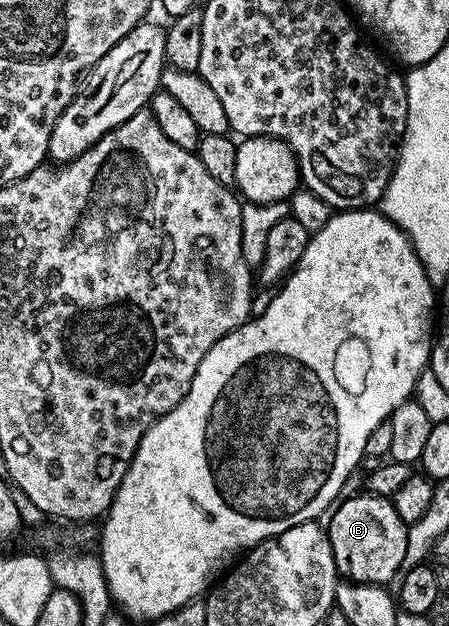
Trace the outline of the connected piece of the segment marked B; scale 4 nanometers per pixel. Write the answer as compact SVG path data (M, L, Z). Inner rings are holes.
M362 494L346 503L338 502L332 512L332 519L327 523L337 573L342 580L350 583L385 585L390 582L388 579L396 580L406 566L405 554L409 551L410 528L399 517L399 513L395 513L388 498Z

